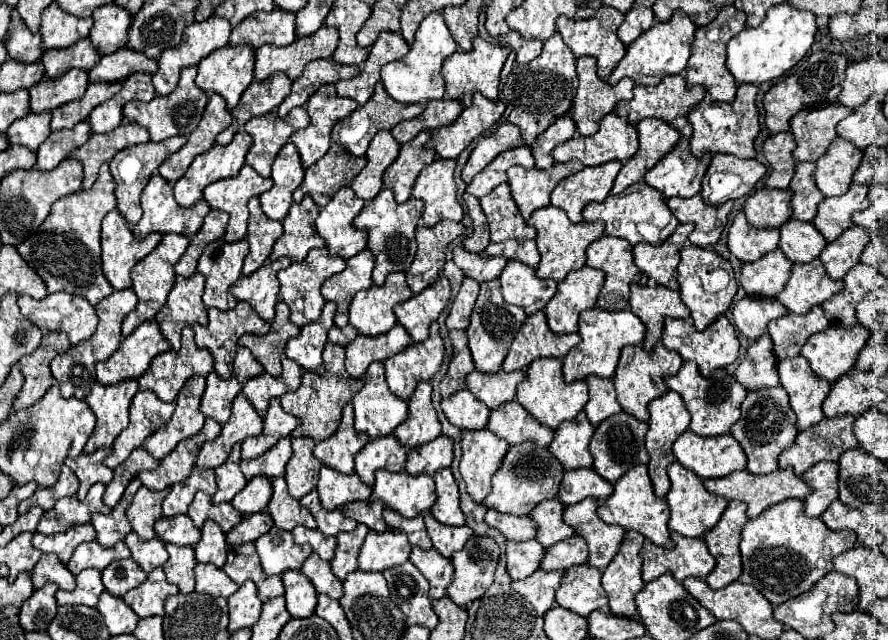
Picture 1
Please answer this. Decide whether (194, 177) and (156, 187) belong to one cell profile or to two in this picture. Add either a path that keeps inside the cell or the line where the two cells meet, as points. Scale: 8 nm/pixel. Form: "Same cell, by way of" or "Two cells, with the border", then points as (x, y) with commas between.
Two cells, with the border (173, 186), (175, 200), (185, 208), (192, 208), (195, 204), (197, 204), (197, 202), (199, 202), (199, 200), (204, 199)

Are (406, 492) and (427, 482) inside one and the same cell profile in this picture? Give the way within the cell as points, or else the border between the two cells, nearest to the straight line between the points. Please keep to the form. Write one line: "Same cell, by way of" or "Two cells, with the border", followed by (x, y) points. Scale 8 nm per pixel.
Same cell, by way of (416, 488)

